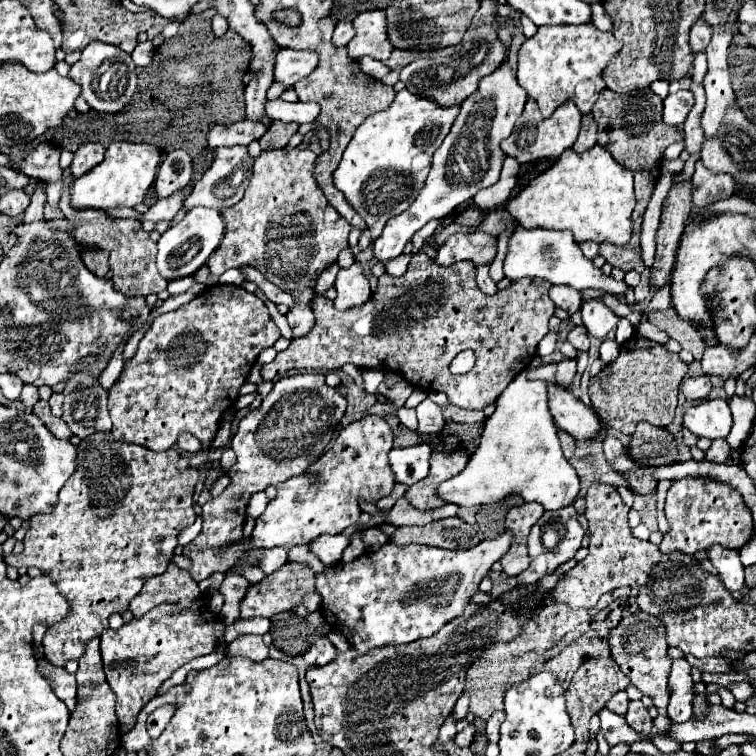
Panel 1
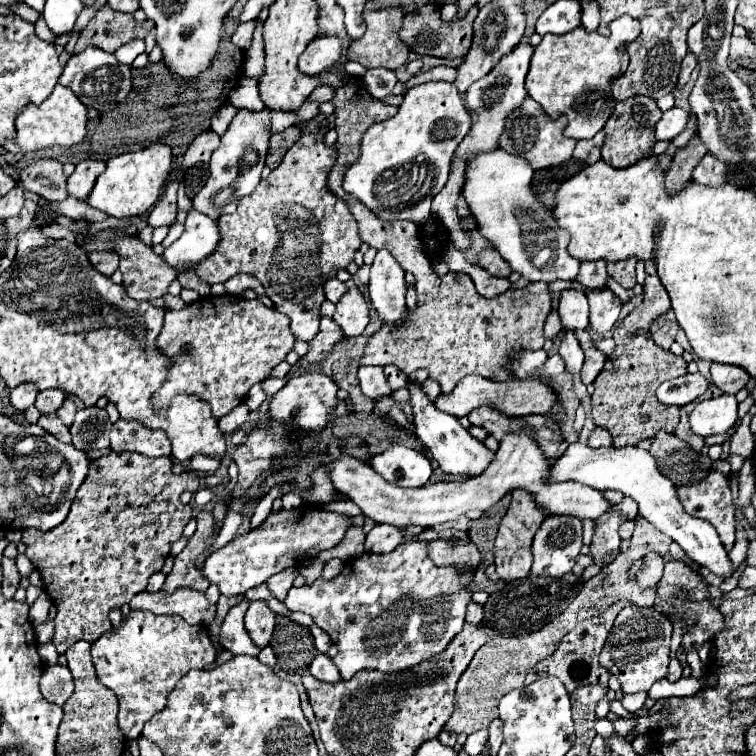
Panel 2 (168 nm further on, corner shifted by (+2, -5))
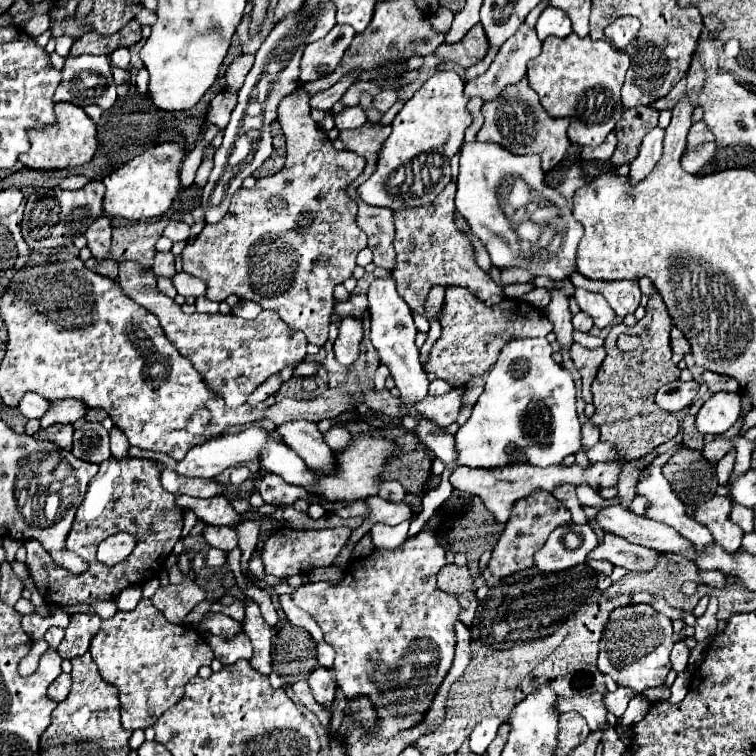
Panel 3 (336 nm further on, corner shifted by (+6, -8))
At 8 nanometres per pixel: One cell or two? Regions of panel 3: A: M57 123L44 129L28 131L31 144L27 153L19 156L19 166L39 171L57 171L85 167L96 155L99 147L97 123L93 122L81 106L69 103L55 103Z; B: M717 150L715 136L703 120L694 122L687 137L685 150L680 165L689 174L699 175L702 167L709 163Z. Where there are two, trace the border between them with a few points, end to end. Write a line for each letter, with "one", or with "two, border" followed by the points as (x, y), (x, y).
A: one
B: two, border (714, 142), (705, 141), (700, 145), (687, 149)

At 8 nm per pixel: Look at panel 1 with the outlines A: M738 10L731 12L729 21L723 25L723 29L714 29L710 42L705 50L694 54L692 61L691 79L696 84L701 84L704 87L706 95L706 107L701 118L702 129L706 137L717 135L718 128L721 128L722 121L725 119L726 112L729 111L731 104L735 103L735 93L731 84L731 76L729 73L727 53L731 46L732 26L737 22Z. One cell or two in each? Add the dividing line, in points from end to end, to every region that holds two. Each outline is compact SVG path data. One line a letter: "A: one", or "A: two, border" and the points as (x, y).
A: two, border (705, 50), (707, 69), (702, 80), (703, 84)

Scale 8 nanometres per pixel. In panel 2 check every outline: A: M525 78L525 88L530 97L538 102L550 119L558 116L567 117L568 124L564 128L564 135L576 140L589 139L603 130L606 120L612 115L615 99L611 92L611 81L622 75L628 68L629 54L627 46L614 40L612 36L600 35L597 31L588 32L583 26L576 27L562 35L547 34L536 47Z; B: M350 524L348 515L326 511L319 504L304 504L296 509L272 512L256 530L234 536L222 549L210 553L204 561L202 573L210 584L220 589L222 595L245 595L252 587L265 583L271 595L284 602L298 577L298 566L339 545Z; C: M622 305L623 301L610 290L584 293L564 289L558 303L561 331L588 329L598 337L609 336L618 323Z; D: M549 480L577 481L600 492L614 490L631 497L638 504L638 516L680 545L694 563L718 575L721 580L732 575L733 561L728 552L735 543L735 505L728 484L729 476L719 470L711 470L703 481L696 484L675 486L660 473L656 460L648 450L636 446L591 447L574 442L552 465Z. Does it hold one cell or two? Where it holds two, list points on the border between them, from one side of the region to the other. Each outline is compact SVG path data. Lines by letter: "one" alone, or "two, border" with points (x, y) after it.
A: one
B: two, border (297, 567), (288, 566), (283, 568), (272, 574), (265, 582)
C: two, border (585, 293), (588, 306), (588, 328)
D: two, border (675, 486), (681, 506), (690, 515), (704, 518), (716, 531), (727, 552)

